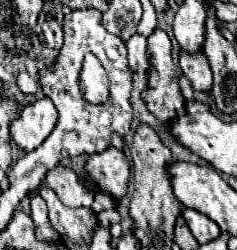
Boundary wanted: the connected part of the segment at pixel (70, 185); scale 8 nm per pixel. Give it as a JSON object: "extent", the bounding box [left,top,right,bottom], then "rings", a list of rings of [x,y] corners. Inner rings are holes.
{"extent":[42,166,116,212],"rings":[[[56,166],[52,172],[48,172],[42,186],[50,186],[52,190],[56,190],[60,200],[70,208],[84,206],[84,208],[90,208],[94,212],[100,212],[100,210],[116,206],[116,200],[112,196],[90,188],[72,170],[62,168],[62,166]]]}

